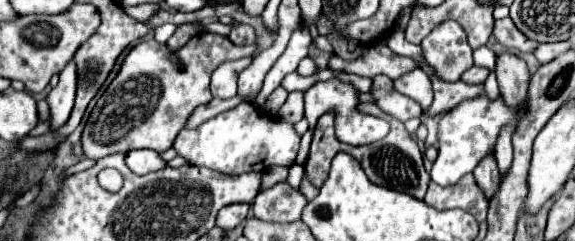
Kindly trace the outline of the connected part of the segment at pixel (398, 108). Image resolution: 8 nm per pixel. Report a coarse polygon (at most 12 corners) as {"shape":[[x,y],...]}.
{"shape":[[386,75],[372,79],[380,109],[400,121],[420,117],[422,107],[398,93]]}

